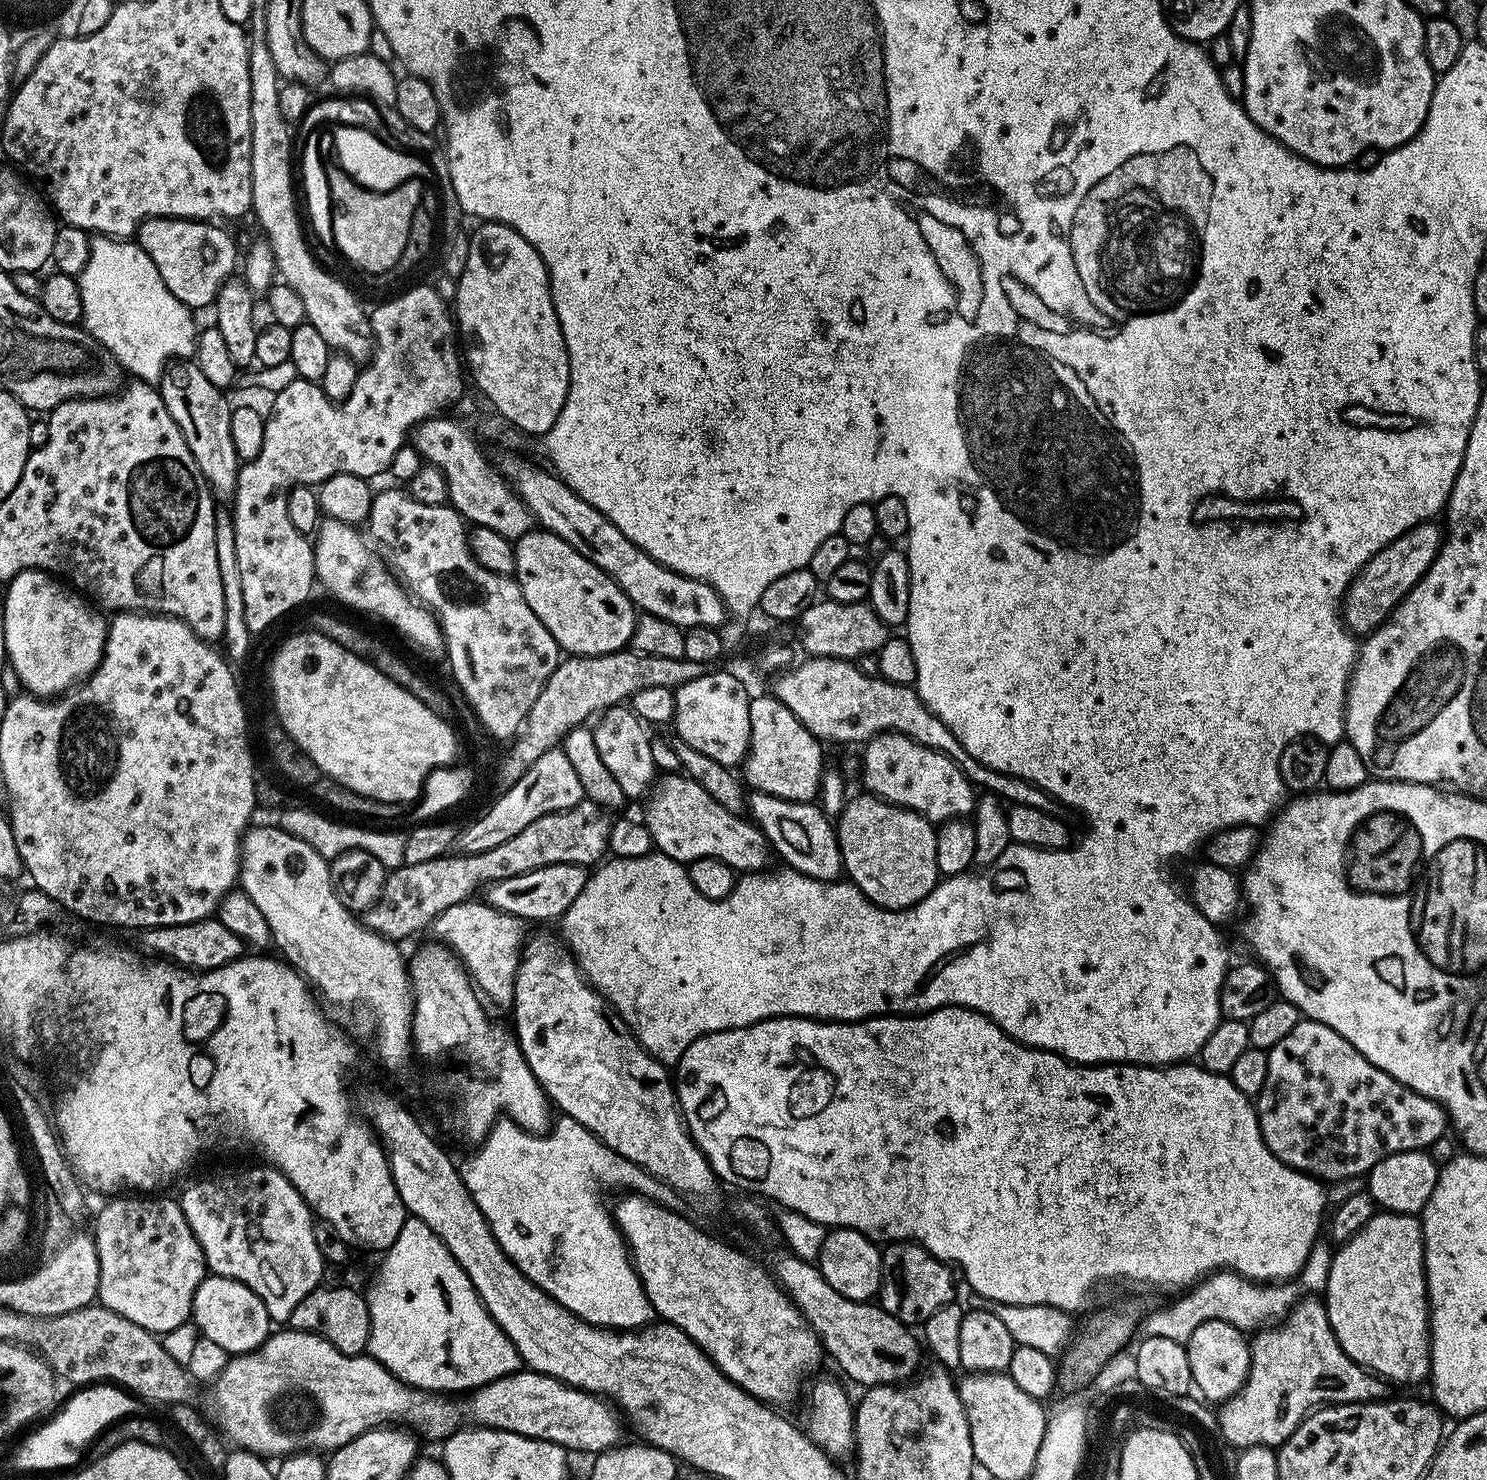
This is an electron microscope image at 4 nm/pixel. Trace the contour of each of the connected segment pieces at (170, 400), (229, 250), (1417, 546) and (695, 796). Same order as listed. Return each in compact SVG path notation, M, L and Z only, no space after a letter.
M195 362L169 363L158 381L158 391L166 410L170 410L170 418L182 430L186 446L190 446L190 454L194 454L194 462L198 462L213 497L217 501L231 501L236 495L236 475L242 463L230 436L233 405L224 401L225 393L213 386Z
M152 216L143 220L140 229L135 234L135 243L140 245L146 254L150 254L150 262L158 266L158 274L162 274L162 282L166 282L166 290L178 298L178 302L185 304L187 308L199 310L207 306L215 305L216 291L226 281L233 279L238 268L238 252L236 256L236 244L232 236L224 228L219 228L219 223L205 222L202 220L179 220L173 216Z
M1425 522L1414 526L1382 550L1378 550L1374 558L1367 560L1344 593L1342 615L1348 631L1367 634L1379 628L1408 591L1424 577L1426 570L1430 570L1434 558L1440 552L1440 545L1444 543L1444 537L1441 525L1439 528L1436 522Z
M661 775L653 783L646 803L648 809L642 813L642 819L650 830L655 851L681 862L718 858L740 874L763 872L769 867L770 845L763 832L751 819L726 810L726 806L718 806L689 776Z

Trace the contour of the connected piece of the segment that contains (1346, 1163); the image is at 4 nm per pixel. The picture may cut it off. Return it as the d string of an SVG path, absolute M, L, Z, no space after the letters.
M1307 1018L1300 1019L1298 1026L1294 1026L1294 1030L1290 1030L1290 1034L1286 1034L1286 1038L1282 1038L1282 1042L1278 1042L1278 1046L1267 1049L1267 1054L1266 1086L1262 1086L1260 1095L1255 1097L1254 1100L1256 1117L1262 1130L1262 1138L1269 1150L1283 1164L1296 1168L1299 1172L1306 1173L1307 1176L1319 1178L1324 1182L1339 1182L1348 1180L1352 1176L1363 1177L1372 1171L1374 1165L1382 1162L1382 1158L1386 1158L1390 1154L1398 1154L1399 1152L1418 1152L1431 1149L1431 1144L1438 1143L1443 1138L1444 1131L1449 1131L1450 1121L1448 1114L1441 1104L1397 1082L1393 1076L1386 1074L1381 1068L1369 1062L1361 1052L1354 1050L1354 1046L1350 1046L1350 1042L1346 1042L1346 1038L1342 1038L1342 1034L1330 1030L1330 1026L1326 1026L1322 1022Z

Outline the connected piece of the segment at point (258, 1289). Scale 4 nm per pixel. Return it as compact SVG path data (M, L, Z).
M267 1162L259 1163L254 1165L253 1168L240 1168L237 1172L220 1172L217 1176L204 1176L201 1180L196 1180L193 1184L188 1184L181 1190L180 1196L178 1195L178 1203L190 1230L194 1234L194 1238L198 1242L198 1246L202 1246L207 1271L213 1276L225 1276L242 1282L250 1290L254 1290L254 1294L258 1294L258 1298L262 1298L262 1302L268 1311L269 1321L280 1320L280 1322L286 1322L290 1318L290 1314L294 1314L298 1302L302 1302L302 1298L306 1298L306 1294L310 1294L315 1288L321 1287L323 1280L320 1279L324 1276L326 1261L319 1252L314 1238L314 1213L302 1198L302 1194L298 1194L298 1190L294 1190L294 1186L288 1181L286 1174L282 1174L275 1166Z

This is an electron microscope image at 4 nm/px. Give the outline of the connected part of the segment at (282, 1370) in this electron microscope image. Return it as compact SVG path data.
M290 1327L283 1331L273 1331L262 1346L252 1352L232 1356L220 1376L210 1384L215 1427L229 1441L232 1439L237 1449L245 1452L255 1452L265 1458L283 1458L295 1452L328 1454L346 1446L346 1442L358 1438L358 1434L385 1426L403 1426L428 1440L443 1442L447 1436L465 1427L466 1422L472 1426L497 1428L526 1438L554 1442L559 1448L573 1453L599 1454L607 1448L615 1448L622 1440L621 1417L607 1399L595 1396L593 1392L583 1392L581 1388L572 1388L541 1372L517 1370L481 1388L473 1388L467 1394L423 1392L401 1382L373 1356L342 1354L342 1350L313 1332L299 1332Z

